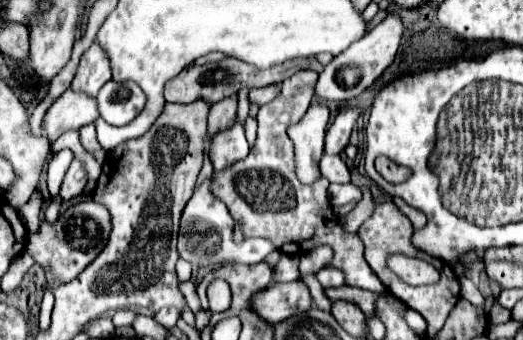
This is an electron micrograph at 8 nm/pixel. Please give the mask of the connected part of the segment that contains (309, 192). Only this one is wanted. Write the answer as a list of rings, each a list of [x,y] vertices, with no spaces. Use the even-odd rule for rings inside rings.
[[[299,71],[287,81],[287,89],[279,95],[279,99],[263,105],[257,113],[259,129],[257,141],[251,147],[249,155],[221,171],[213,171],[211,175],[211,193],[221,199],[231,217],[243,221],[245,237],[267,237],[275,241],[275,247],[281,253],[293,255],[313,249],[315,245],[331,245],[335,257],[331,261],[333,267],[345,271],[345,281],[351,287],[361,287],[373,293],[383,293],[383,283],[375,277],[371,267],[363,257],[363,243],[357,235],[349,235],[341,229],[327,195],[329,181],[319,177],[315,183],[301,183],[295,173],[295,153],[293,143],[287,137],[287,127],[297,123],[313,95],[315,95],[315,71]]]

